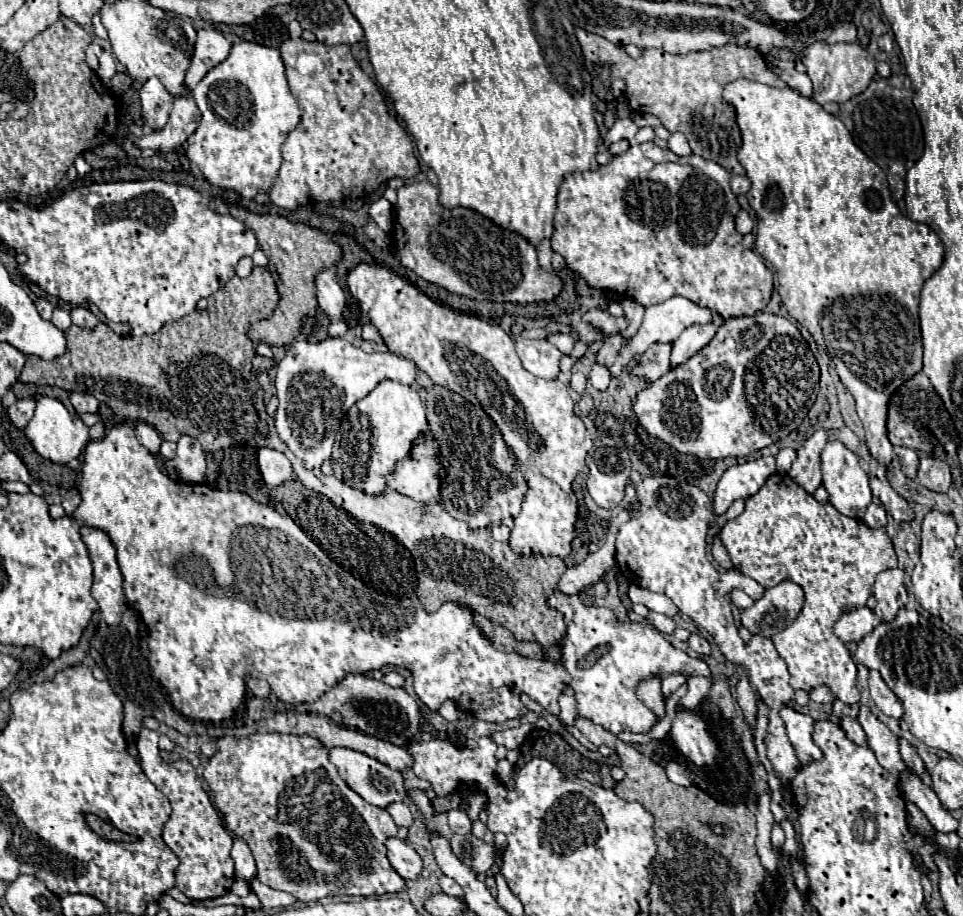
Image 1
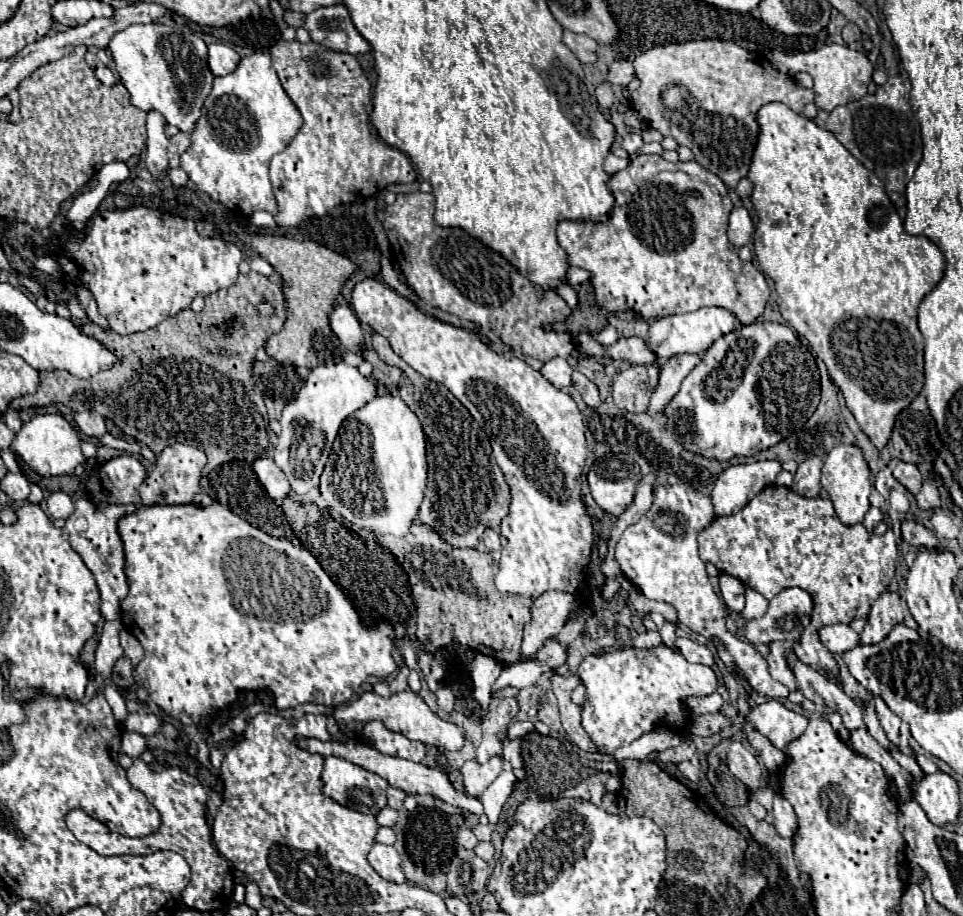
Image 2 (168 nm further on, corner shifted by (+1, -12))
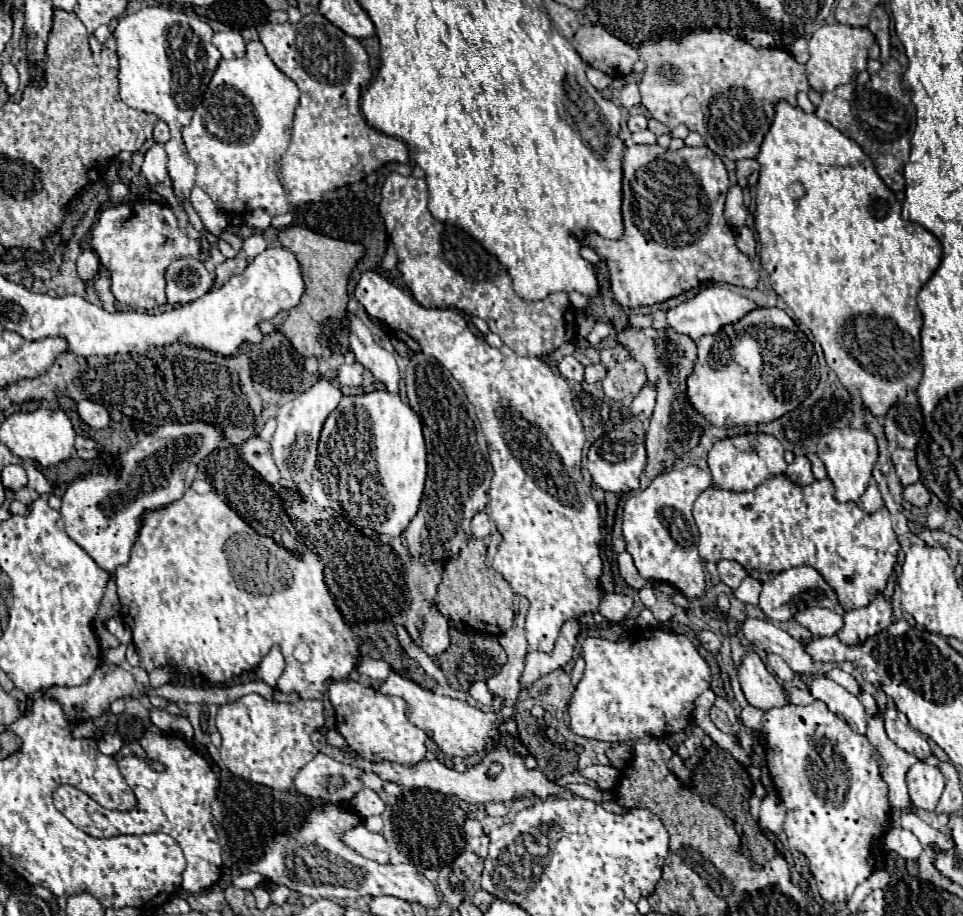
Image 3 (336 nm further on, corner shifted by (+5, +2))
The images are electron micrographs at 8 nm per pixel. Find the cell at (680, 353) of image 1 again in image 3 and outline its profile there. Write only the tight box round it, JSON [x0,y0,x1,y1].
[630,385,656,421]

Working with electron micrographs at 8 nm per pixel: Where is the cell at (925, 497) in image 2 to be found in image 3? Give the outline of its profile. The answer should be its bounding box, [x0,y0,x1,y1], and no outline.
[902,481,930,507]

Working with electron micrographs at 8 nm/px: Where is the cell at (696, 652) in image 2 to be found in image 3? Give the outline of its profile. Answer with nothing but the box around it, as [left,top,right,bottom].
[700,631,720,653]

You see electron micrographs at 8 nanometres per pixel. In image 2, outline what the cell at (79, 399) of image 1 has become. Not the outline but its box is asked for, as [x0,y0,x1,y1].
[74,411,106,437]

